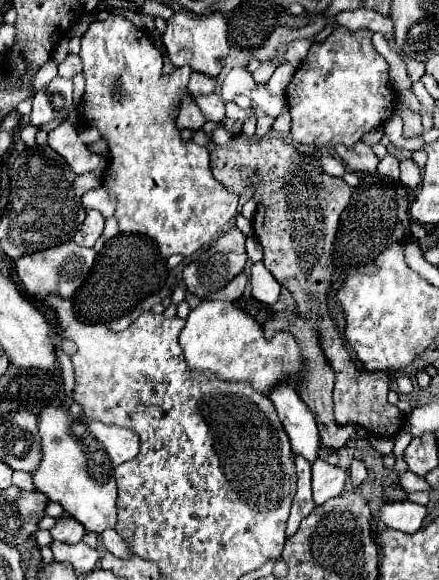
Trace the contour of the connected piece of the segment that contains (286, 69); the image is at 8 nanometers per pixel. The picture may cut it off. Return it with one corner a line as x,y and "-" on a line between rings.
282,64
282,66
278,66
276,72
272,74
272,78
268,80
270,92
272,92
272,94
278,94
278,96
284,96
286,88
288,88
292,76
294,76
294,72
296,72
296,68
294,68
292,64

